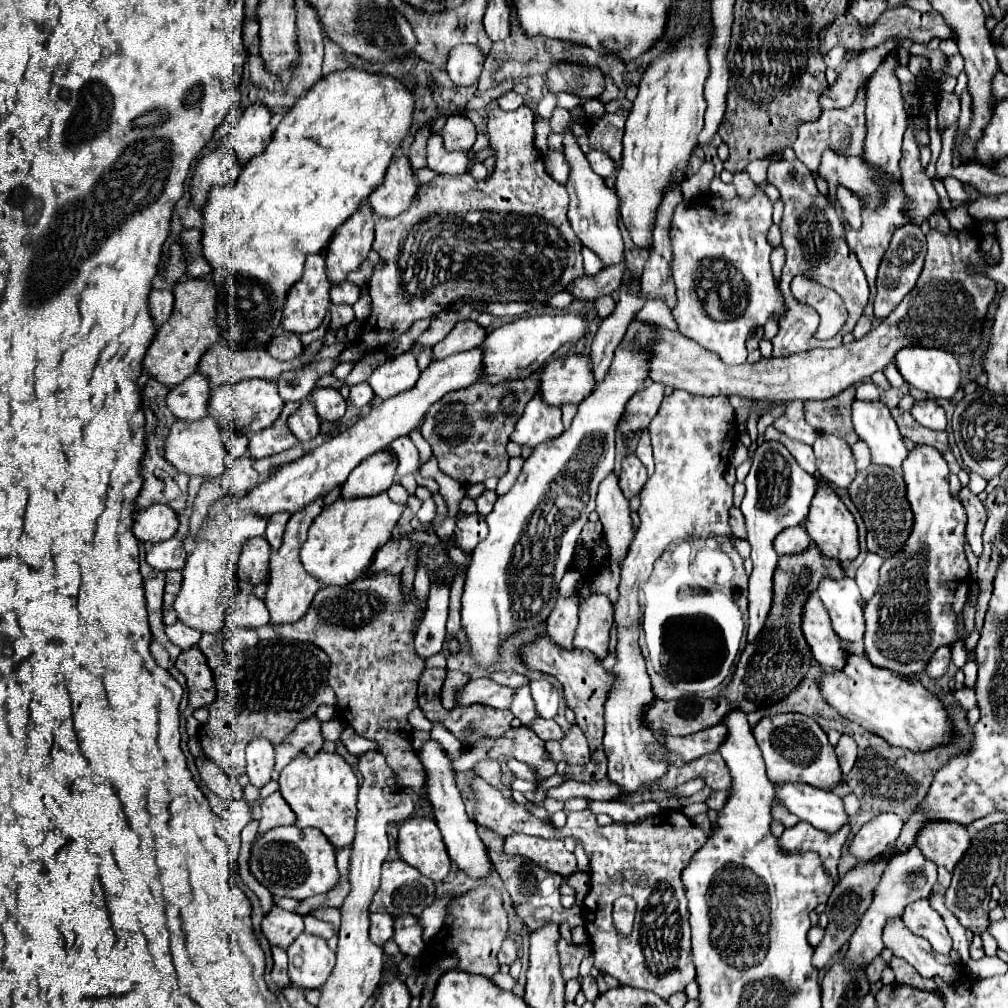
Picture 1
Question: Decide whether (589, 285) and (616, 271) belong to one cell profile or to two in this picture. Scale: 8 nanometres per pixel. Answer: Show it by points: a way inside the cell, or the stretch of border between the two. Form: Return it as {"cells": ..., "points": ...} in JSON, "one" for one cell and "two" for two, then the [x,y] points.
{"cells":"one","points":[[602,282]]}

